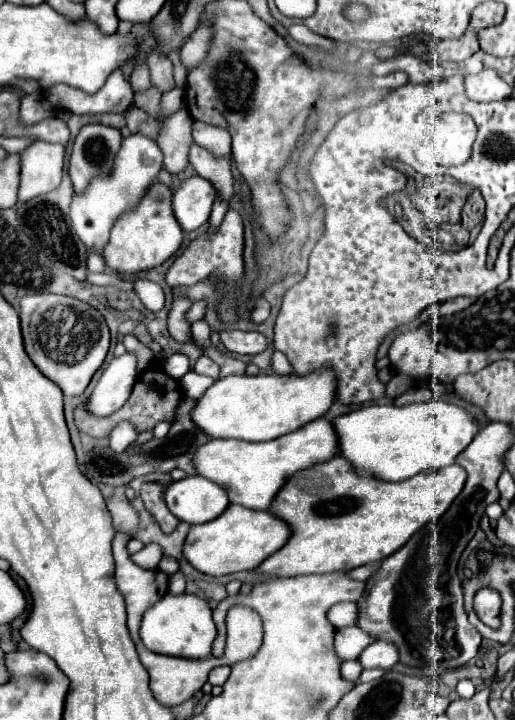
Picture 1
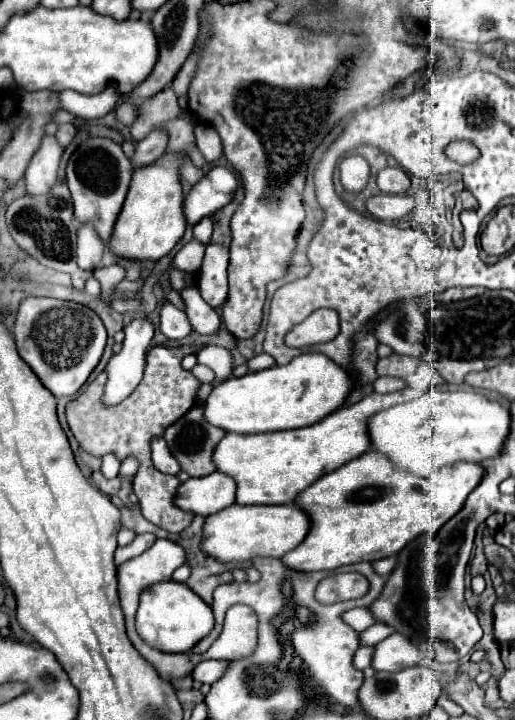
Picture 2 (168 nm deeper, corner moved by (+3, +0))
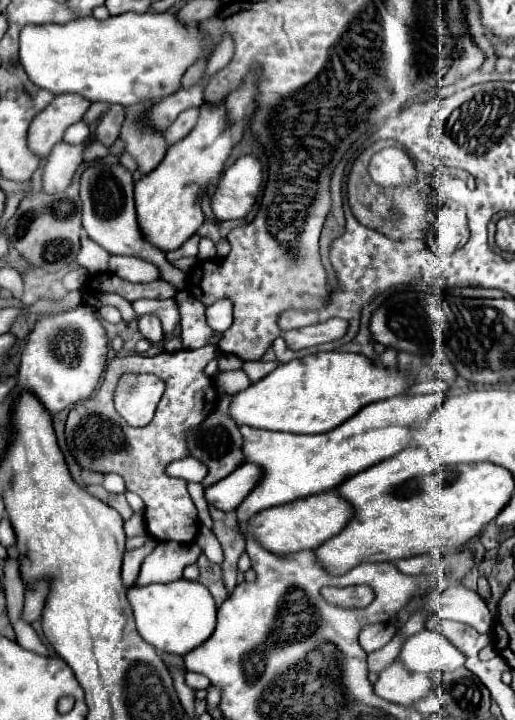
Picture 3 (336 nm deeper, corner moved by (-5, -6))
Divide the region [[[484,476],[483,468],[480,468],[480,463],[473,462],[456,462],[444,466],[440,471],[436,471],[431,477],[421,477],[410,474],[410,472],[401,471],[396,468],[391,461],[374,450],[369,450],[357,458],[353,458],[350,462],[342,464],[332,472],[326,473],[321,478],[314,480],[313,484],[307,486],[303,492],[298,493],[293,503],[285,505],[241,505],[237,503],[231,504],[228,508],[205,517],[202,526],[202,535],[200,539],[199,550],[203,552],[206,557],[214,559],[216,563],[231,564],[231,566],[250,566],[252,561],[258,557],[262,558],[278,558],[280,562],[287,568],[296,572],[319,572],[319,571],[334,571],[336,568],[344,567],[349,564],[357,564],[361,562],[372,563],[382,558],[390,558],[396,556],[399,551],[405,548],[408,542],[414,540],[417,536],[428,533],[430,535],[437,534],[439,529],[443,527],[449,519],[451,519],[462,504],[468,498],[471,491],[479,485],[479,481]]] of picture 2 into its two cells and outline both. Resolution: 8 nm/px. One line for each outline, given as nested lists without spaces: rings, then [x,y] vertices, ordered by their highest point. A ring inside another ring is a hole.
[[[370,449],[314,480],[313,484],[297,494],[293,504],[308,516],[309,530],[301,544],[286,552],[280,558],[280,562],[296,572],[333,572],[336,568],[349,564],[372,563],[382,558],[396,556],[417,536],[423,533],[437,534],[439,529],[459,512],[483,476],[484,470],[480,468],[480,463],[473,462],[456,462],[444,466],[431,477],[416,476],[401,471],[387,457]]]
[[[293,503],[285,505],[241,505],[231,504],[228,508],[205,517],[202,526],[199,550],[206,557],[214,559],[216,563],[231,564],[231,566],[250,566],[258,557],[278,558],[293,550],[308,534],[309,518],[301,509],[294,507]]]

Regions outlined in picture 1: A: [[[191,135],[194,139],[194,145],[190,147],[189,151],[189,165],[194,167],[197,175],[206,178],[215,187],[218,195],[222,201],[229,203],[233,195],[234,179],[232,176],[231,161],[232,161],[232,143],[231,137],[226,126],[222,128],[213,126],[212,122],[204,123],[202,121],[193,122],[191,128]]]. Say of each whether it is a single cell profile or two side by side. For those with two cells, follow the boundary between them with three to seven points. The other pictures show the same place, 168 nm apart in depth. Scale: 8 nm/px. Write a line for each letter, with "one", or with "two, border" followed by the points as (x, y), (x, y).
A: two, border (194, 143), (202, 145), (216, 155), (231, 155)

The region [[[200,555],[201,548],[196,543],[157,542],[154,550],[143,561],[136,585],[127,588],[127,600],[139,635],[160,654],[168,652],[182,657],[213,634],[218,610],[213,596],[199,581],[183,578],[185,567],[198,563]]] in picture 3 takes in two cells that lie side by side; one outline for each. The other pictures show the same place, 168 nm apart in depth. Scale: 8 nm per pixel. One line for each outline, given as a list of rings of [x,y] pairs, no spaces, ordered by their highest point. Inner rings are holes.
[[[157,542],[154,550],[143,561],[136,585],[145,586],[179,580],[183,578],[185,567],[198,563],[200,555],[201,548],[196,543]]]
[[[181,578],[168,583],[133,585],[128,586],[126,594],[139,635],[160,654],[168,652],[182,657],[213,634],[218,606],[208,588],[199,581]]]

